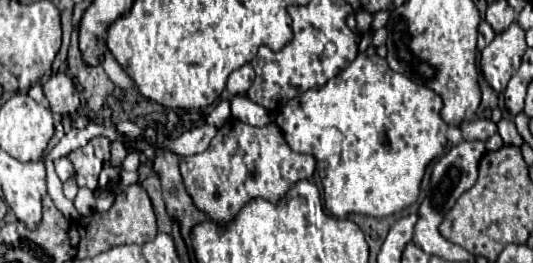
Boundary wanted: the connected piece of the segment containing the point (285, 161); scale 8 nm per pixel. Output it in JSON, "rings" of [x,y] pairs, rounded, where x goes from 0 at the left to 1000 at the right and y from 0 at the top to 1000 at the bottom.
{"rings":[[[450,456],[424,464],[435,471],[417,471],[383,578],[338,601],[345,707],[364,783],[402,852],[428,852],[473,753],[522,776],[559,684],[585,677],[593,646],[593,601],[582,586],[555,586],[514,464],[488,487]]]}

